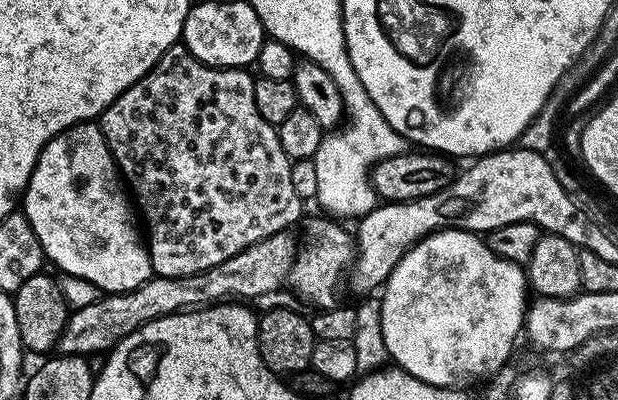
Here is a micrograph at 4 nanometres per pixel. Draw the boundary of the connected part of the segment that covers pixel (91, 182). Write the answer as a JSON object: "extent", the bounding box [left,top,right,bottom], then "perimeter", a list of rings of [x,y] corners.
{"extent":[21,122,153,294],"perimeter":[[[84,122],[82,124],[74,124],[72,128],[66,128],[64,132],[54,136],[54,138],[43,147],[41,154],[37,158],[37,162],[33,166],[33,174],[29,178],[27,189],[23,191],[21,211],[24,216],[29,218],[29,226],[33,226],[33,234],[37,234],[37,242],[41,242],[44,257],[46,257],[50,263],[52,260],[52,262],[60,268],[58,271],[62,273],[62,275],[85,278],[85,282],[93,282],[93,286],[97,286],[100,293],[103,294],[108,292],[128,292],[137,286],[141,286],[146,280],[151,279],[153,275],[151,271],[151,254],[144,237],[141,235],[140,225],[139,228],[135,225],[135,220],[137,221],[136,209],[133,207],[132,201],[129,199],[128,193],[121,183],[121,173],[115,166],[115,159],[109,150],[109,146],[105,142],[103,131],[100,130],[98,123]]]}

